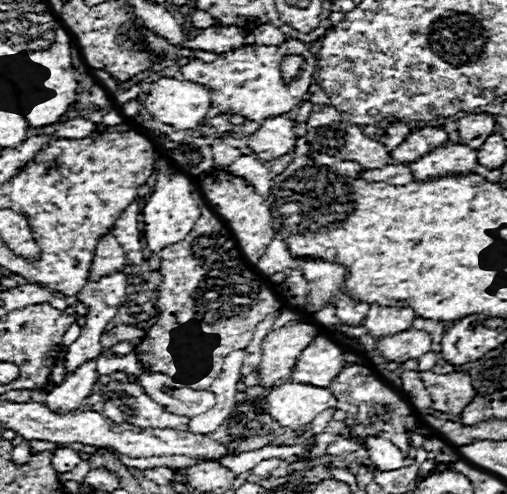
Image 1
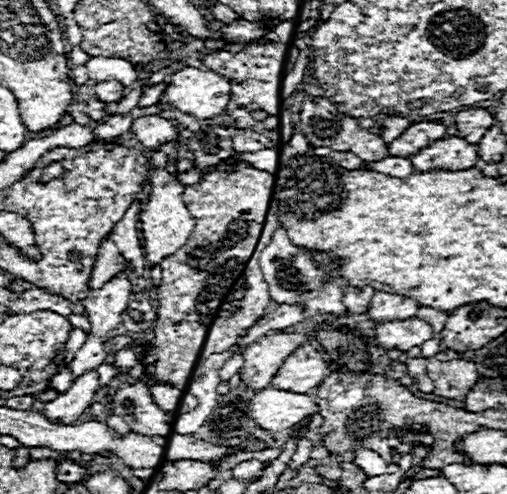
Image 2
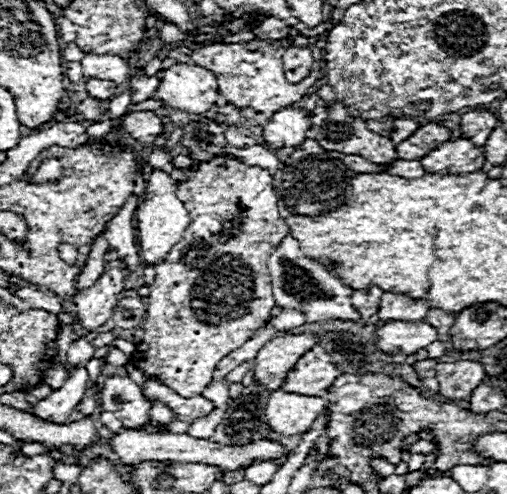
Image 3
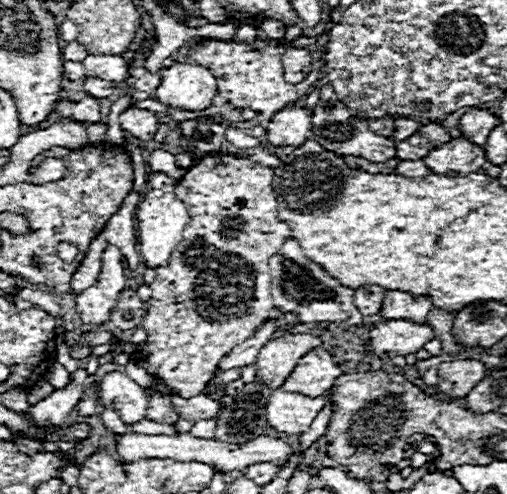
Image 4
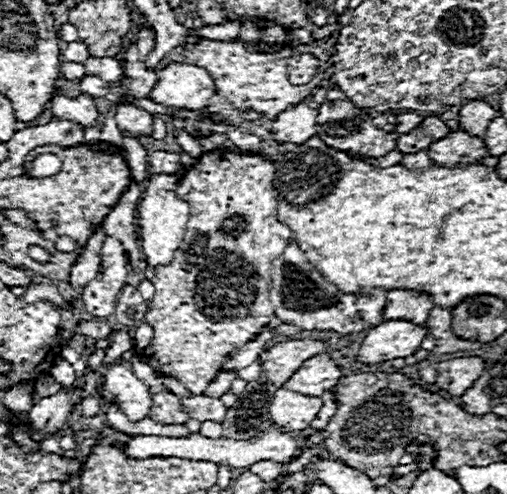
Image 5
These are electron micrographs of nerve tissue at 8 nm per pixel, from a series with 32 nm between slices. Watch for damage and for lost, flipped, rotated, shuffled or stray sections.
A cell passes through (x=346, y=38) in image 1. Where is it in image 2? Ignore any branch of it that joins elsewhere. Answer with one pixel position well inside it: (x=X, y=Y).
(x=443, y=35)

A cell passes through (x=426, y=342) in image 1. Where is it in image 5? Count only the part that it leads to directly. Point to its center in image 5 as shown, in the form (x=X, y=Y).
(x=389, y=340)

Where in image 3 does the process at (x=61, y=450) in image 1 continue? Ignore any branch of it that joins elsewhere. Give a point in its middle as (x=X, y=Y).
(x=68, y=474)

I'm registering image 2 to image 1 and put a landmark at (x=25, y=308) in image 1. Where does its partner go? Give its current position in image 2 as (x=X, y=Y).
(x=30, y=314)

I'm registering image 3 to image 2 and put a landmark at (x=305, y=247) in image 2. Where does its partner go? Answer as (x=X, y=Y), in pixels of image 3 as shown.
(x=313, y=250)

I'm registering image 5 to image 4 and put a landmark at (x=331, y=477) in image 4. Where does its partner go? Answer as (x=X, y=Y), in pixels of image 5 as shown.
(x=330, y=472)

